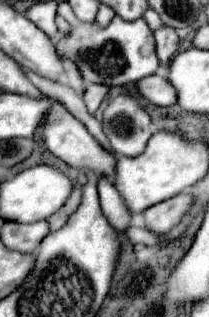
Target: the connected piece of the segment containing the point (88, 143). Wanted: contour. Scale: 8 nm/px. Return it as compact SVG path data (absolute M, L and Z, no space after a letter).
M44 96L48 102L50 102L50 110L48 114L44 116L44 122L40 124L40 132L44 136L44 144L46 148L58 156L60 160L64 160L66 164L74 166L74 168L90 168L94 174L106 174L106 176L114 176L114 164L116 164L116 156L106 152L92 136L90 132L84 128L84 124L80 120L76 120L66 108L62 102L54 100L54 98L48 98Z

